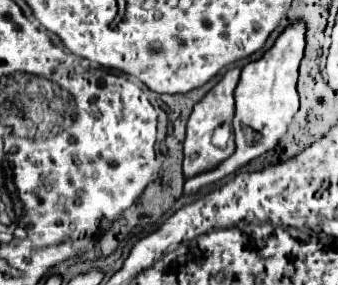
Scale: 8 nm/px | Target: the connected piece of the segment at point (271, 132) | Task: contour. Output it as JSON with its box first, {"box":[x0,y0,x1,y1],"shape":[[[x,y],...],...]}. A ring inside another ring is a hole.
{"box":[183,21,305,195],"shape":[[[297,21],[297,23],[289,25],[279,35],[275,45],[259,61],[253,61],[253,63],[243,67],[239,85],[235,89],[235,119],[233,119],[235,145],[237,145],[235,153],[229,159],[225,159],[223,163],[219,163],[215,167],[215,171],[207,171],[203,175],[187,179],[185,187],[183,187],[185,195],[197,193],[201,187],[211,185],[211,183],[215,183],[215,181],[219,181],[227,175],[233,175],[237,169],[241,169],[249,161],[257,159],[259,155],[267,153],[269,149],[273,149],[281,141],[281,137],[289,129],[289,123],[293,121],[293,115],[299,111],[297,69],[299,69],[299,63],[301,63],[301,57],[303,57],[303,49],[305,49],[305,25],[301,21]],[[241,125],[247,125],[247,127],[251,127],[251,129],[255,129],[263,135],[257,141],[257,145],[245,143],[245,135],[241,133]]]}

